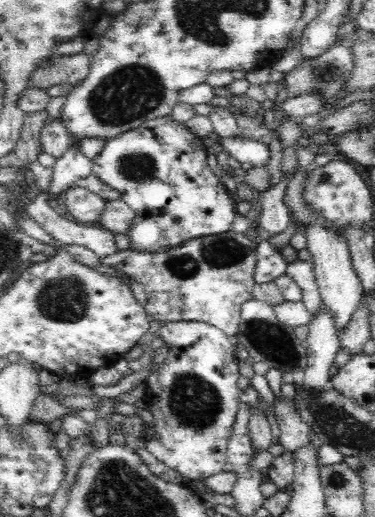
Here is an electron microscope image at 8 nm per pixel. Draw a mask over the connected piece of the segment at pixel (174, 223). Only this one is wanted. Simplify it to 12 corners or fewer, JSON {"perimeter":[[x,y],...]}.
{"perimeter":[[170,115],[91,170],[135,211],[133,250],[223,234],[242,211]]}

